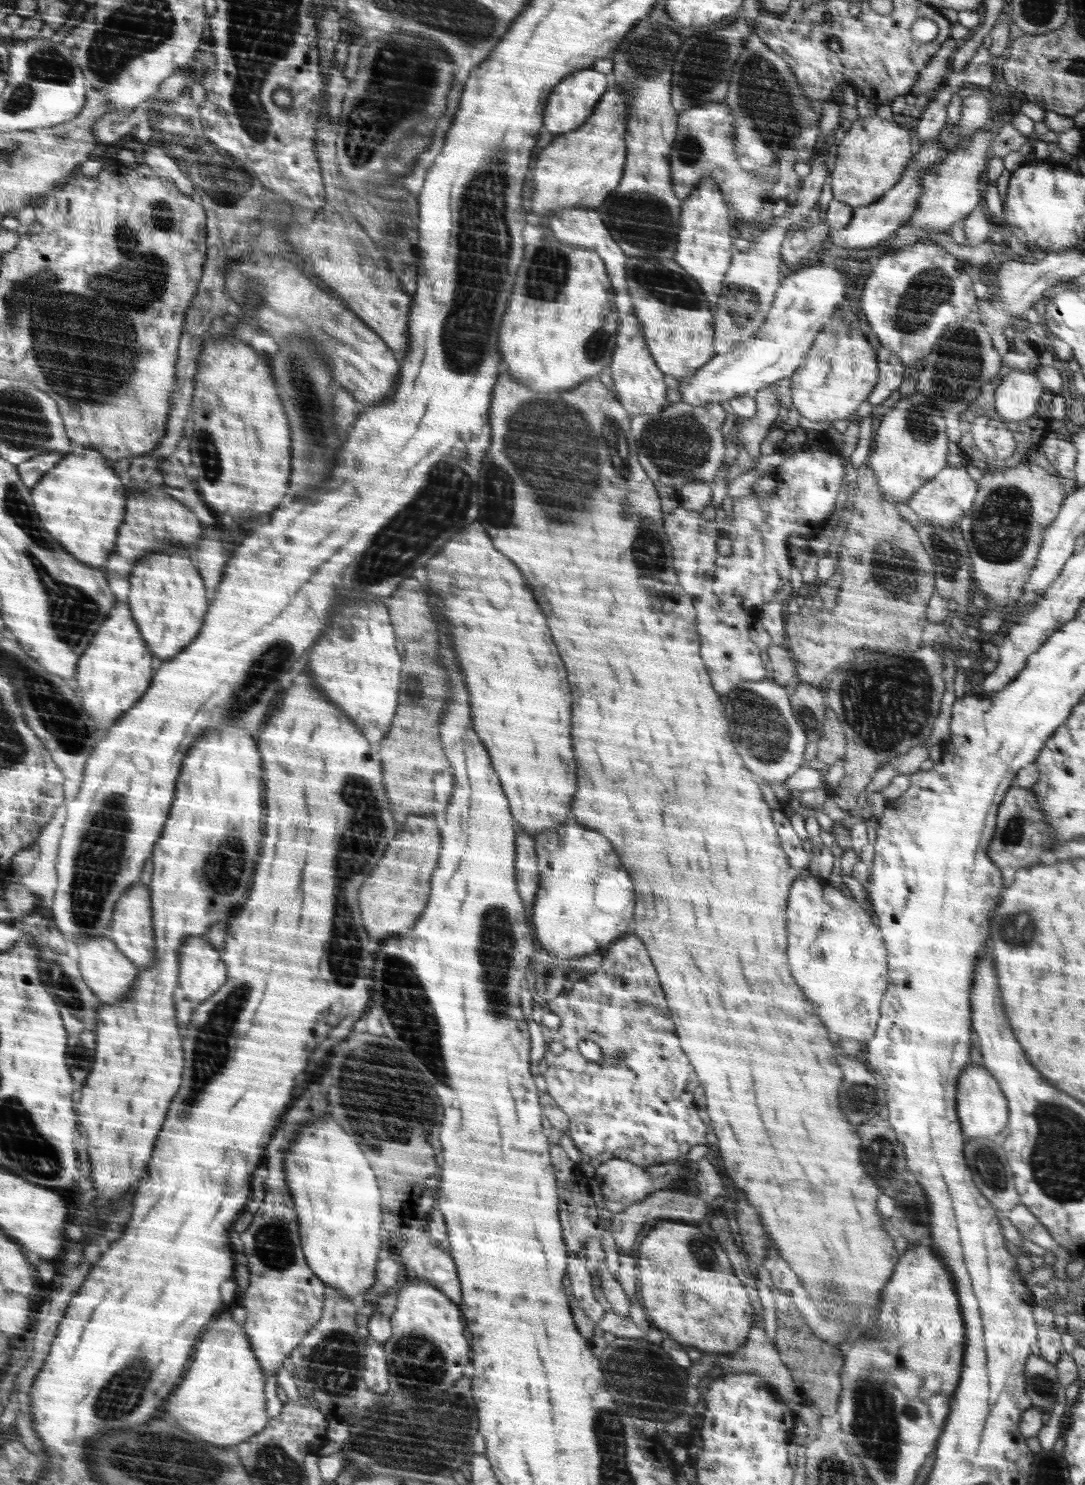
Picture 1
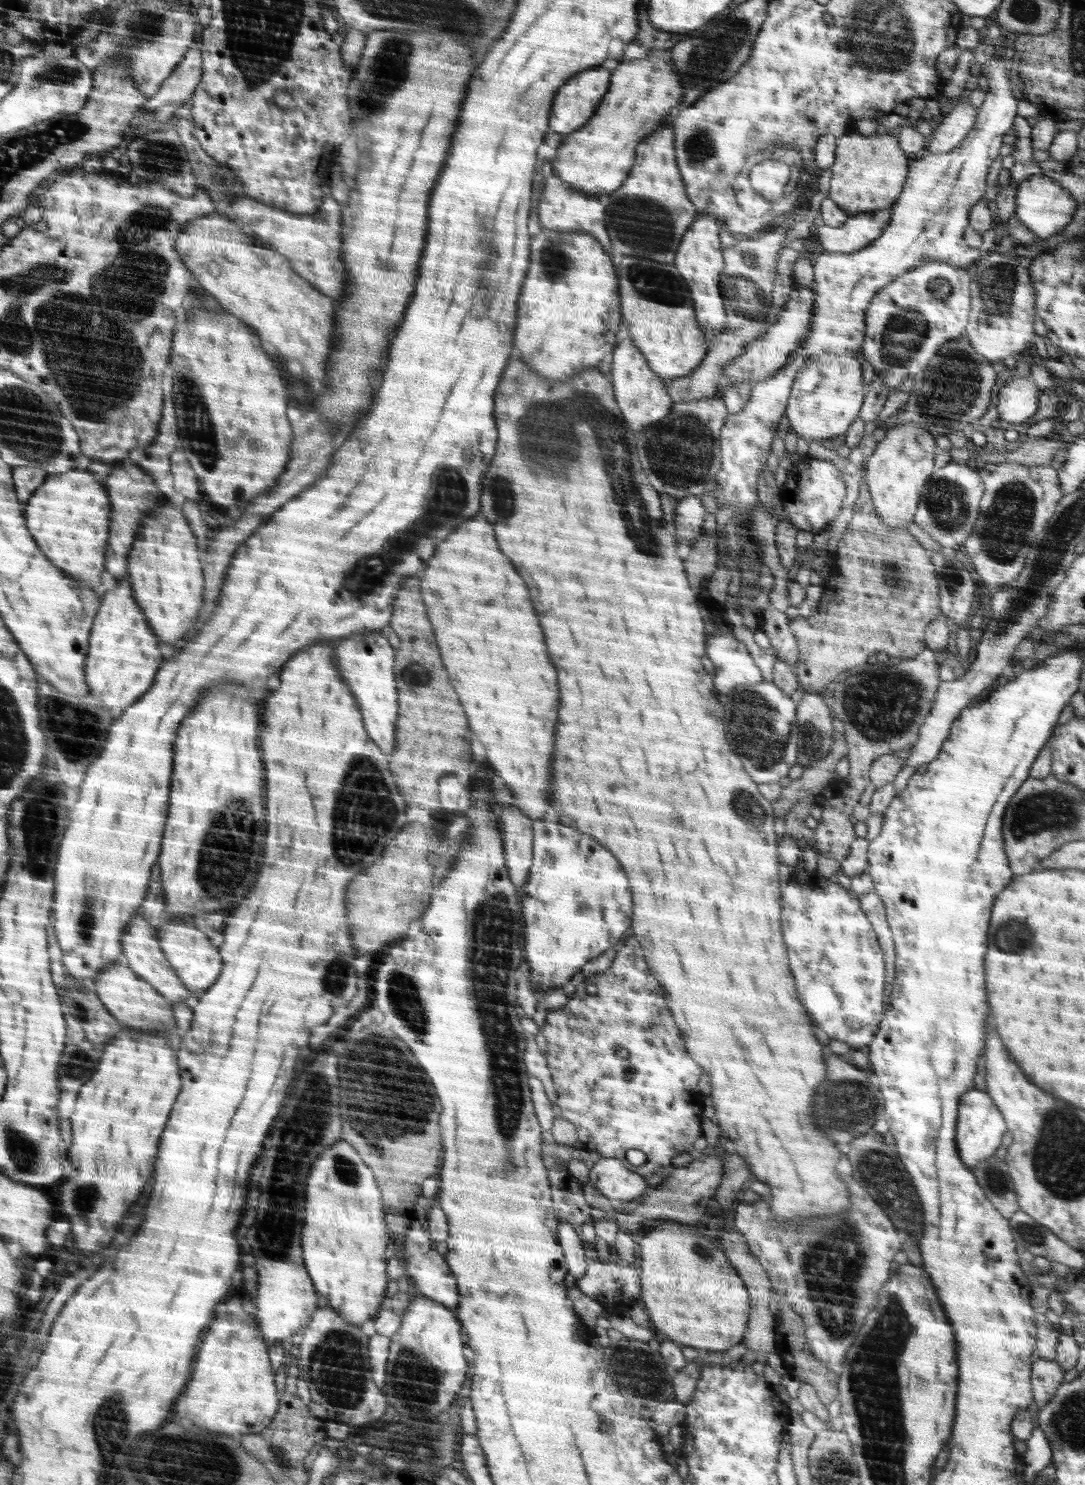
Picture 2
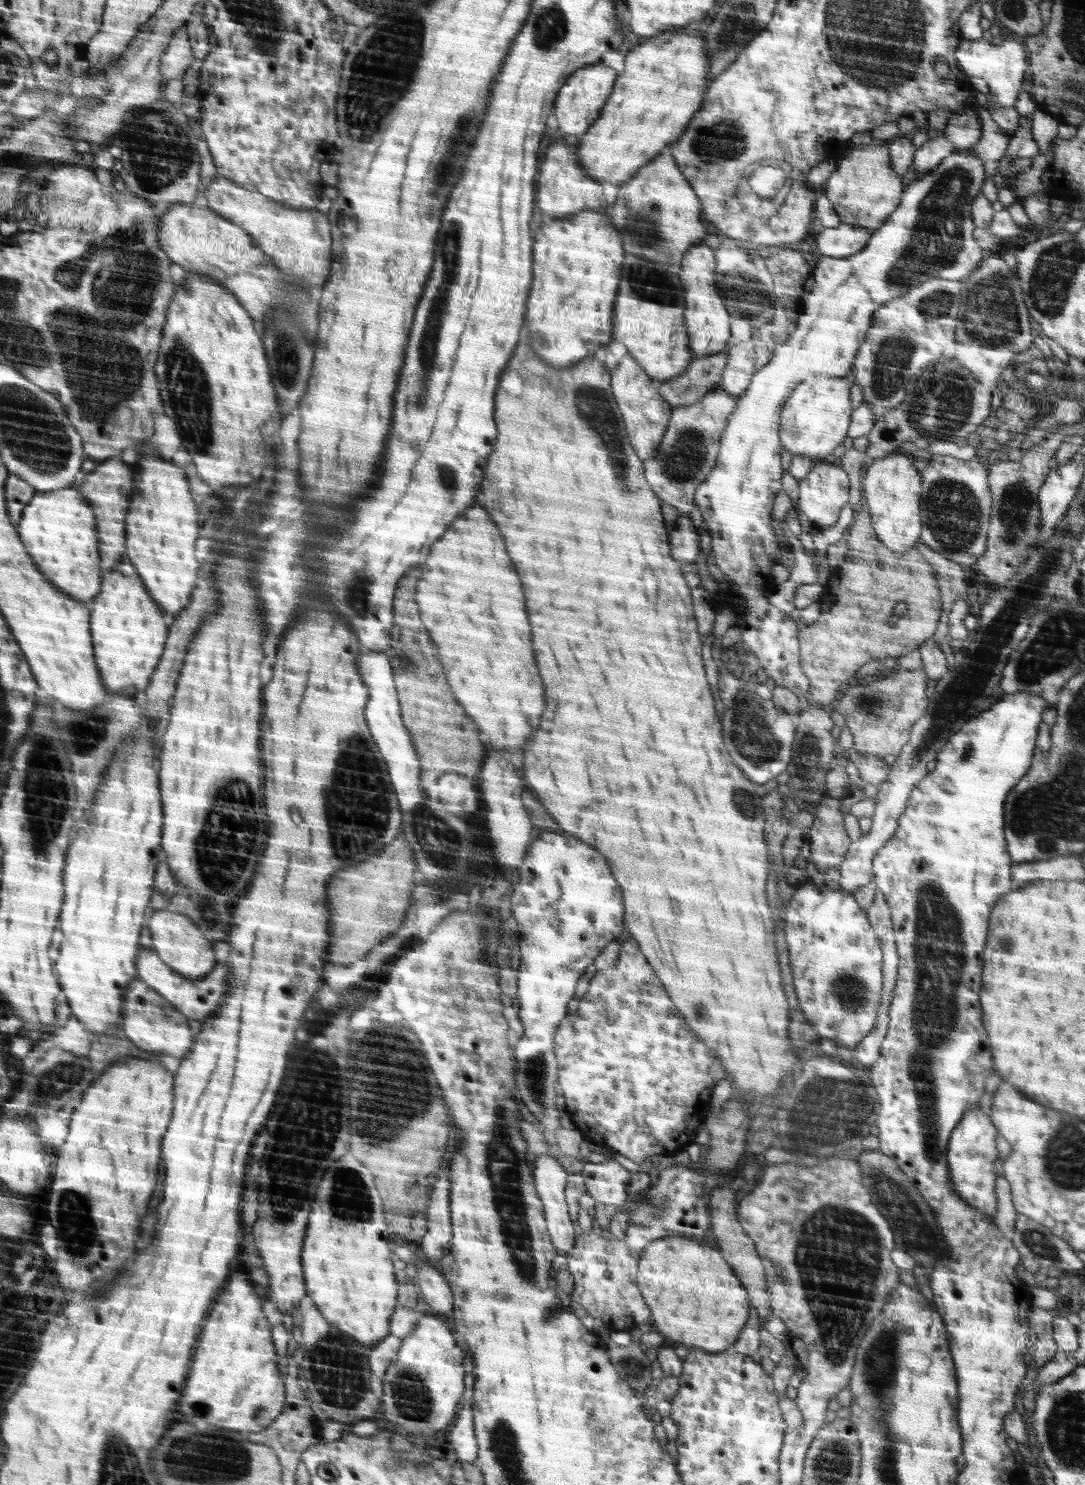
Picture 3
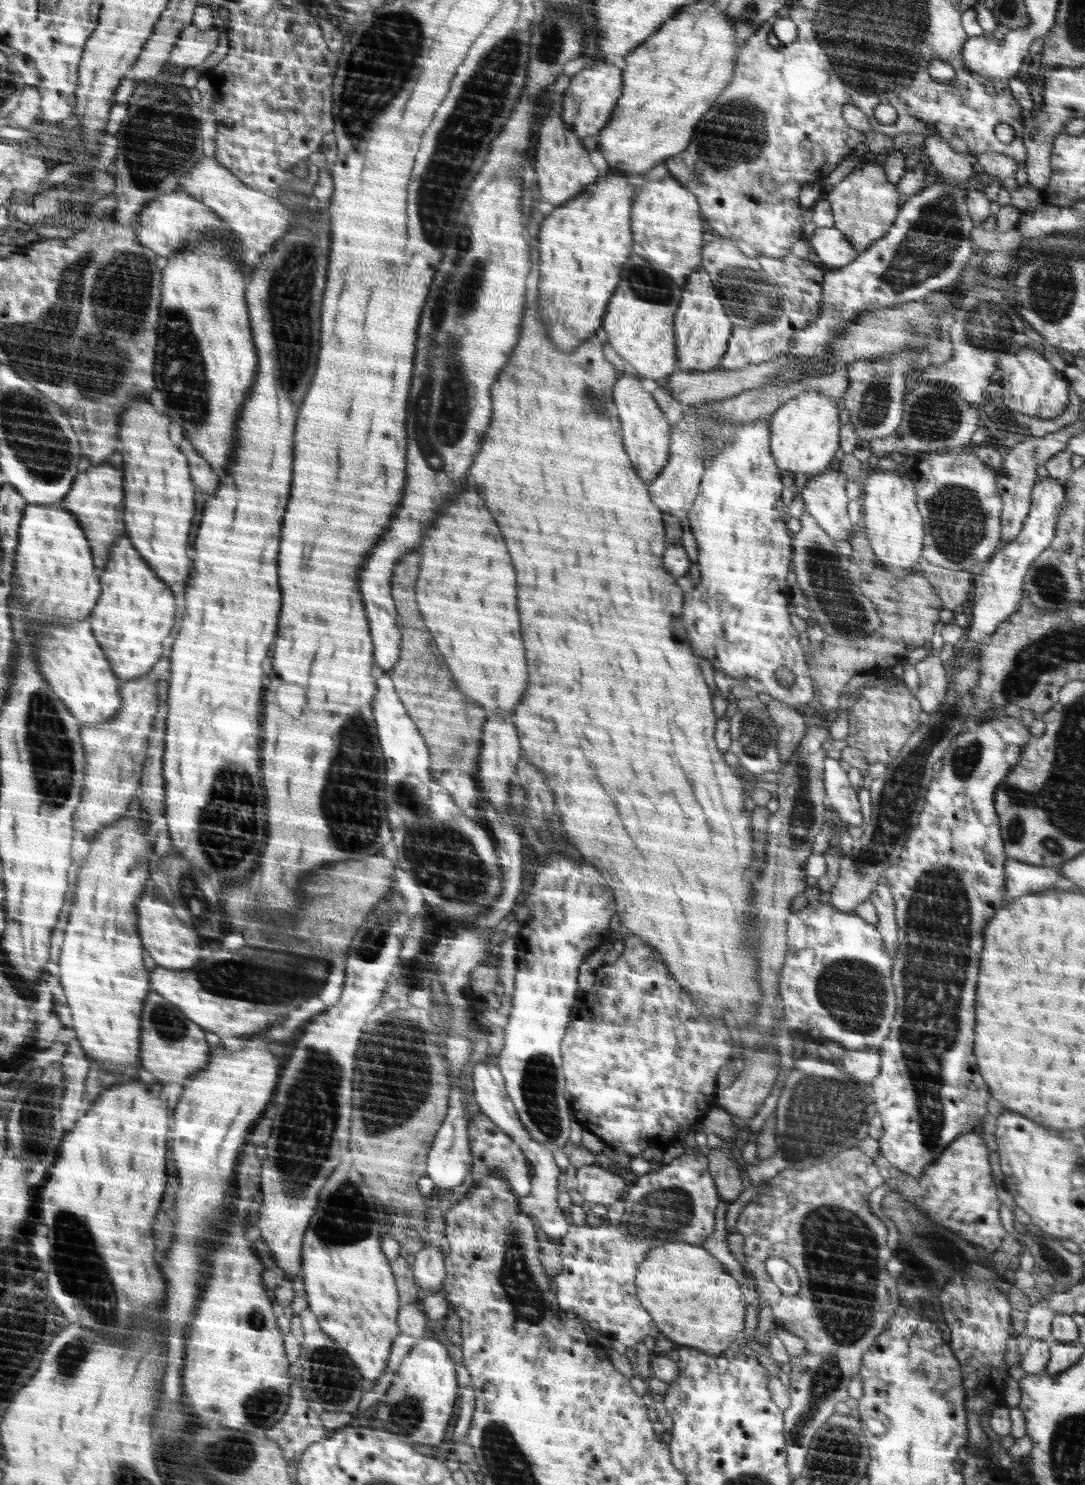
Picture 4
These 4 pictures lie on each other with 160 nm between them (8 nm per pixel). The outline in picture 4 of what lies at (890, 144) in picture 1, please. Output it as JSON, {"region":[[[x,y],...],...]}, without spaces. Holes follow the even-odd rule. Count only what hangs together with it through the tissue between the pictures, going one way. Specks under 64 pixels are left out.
{"region":[[[867,157],[849,173],[843,181],[827,189],[826,200],[830,203],[834,227],[850,240],[859,253],[868,251],[880,238],[885,238],[898,217],[898,187],[886,175],[882,158]]]}

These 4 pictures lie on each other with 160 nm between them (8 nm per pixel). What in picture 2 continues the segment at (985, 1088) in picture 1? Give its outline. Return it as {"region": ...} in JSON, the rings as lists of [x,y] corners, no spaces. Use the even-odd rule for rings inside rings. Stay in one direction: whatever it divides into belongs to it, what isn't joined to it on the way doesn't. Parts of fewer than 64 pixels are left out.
{"region":[[[976,1089],[963,1095],[964,1106],[960,1107],[960,1154],[964,1154],[964,1163],[972,1170],[995,1154],[999,1146],[1004,1146],[1004,1134],[1008,1134],[1008,1125],[1002,1111],[987,1092]]]}

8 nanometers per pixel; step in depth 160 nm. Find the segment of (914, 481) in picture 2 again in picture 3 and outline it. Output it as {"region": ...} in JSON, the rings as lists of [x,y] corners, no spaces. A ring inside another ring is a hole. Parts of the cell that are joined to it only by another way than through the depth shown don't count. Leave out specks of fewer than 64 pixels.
{"region":[[[898,449],[880,459],[874,459],[864,469],[863,501],[870,508],[872,525],[877,537],[892,551],[904,552],[914,548],[920,540],[920,495],[922,492],[920,472],[912,466],[912,458],[899,453]]]}

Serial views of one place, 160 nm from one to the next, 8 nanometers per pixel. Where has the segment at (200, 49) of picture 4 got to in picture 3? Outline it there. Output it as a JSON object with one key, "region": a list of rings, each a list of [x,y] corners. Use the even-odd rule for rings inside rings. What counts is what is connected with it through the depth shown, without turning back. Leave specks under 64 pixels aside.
{"region":[[[180,28],[171,42],[172,46],[164,51],[164,66],[159,66],[165,80],[183,77],[192,64],[193,48],[190,48],[190,36],[186,36],[186,30]]]}

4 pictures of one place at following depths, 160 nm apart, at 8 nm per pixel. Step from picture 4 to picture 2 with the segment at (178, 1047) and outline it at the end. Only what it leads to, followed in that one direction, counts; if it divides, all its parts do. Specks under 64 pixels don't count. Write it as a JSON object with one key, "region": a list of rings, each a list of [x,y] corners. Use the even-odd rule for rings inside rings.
{"region":[[[125,961],[113,962],[104,970],[97,974],[93,982],[97,990],[98,998],[102,1004],[109,1010],[109,1014],[118,1018],[124,1026],[134,1028],[134,1030],[170,1030],[176,1026],[174,1020],[174,1006],[164,995],[155,989],[150,983],[140,978],[136,971],[126,965]]]}

